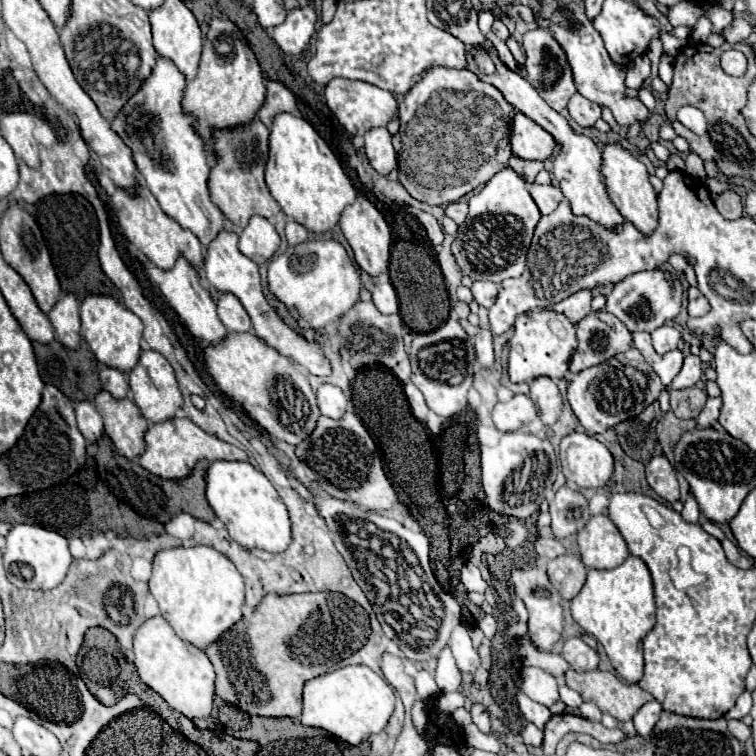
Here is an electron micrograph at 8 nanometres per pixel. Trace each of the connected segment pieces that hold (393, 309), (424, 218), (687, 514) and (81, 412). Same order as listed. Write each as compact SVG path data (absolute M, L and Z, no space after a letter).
M380 282L380 284L374 286L372 302L376 304L376 308L382 314L398 314L400 312L398 296L396 296L396 290L394 290L394 286L390 282Z
M422 212L422 214L420 214L420 222L422 222L422 226L426 228L430 242L432 242L434 246L440 246L440 244L444 242L444 232L442 232L442 228L440 228L438 220L436 220L432 214Z
M688 492L688 496L686 496L682 516L684 516L686 522L698 522L698 518L700 518L700 508L698 508L698 502L696 502L692 492Z
M82 400L74 406L74 410L76 410L76 420L78 420L78 428L80 428L82 436L88 442L96 442L104 430L102 430L102 418L96 412L94 404L88 400Z

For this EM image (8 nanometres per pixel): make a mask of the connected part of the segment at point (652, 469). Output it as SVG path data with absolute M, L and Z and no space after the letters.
M652 456L652 460L646 462L646 480L650 488L666 502L674 502L680 498L680 488L676 480L676 472L666 460L666 456Z

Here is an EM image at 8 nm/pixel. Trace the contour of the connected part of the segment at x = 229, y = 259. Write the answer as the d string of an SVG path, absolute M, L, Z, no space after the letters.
M228 230L220 232L218 238L208 246L206 256L204 256L204 276L208 278L208 282L216 290L220 290L224 294L234 294L240 300L240 304L244 306L244 310L248 312L248 316L252 320L254 334L260 340L266 340L266 344L270 344L270 348L274 348L276 352L280 352L288 360L296 362L298 366L306 368L314 376L330 376L332 374L332 366L330 366L328 358L324 356L322 344L316 340L306 340L292 326L288 326L284 318L278 316L274 306L270 306L266 302L266 296L262 292L262 278L258 274L258 266L256 266L256 262L252 262L250 258L246 258L238 250L238 236L234 232L228 232Z

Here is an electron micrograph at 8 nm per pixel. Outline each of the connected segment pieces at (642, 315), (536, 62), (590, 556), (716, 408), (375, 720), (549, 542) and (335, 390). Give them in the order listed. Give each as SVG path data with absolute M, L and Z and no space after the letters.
M662 268L644 270L614 284L606 300L606 310L612 312L630 332L654 332L666 320L674 320L678 316L684 292L686 284L682 284L674 272Z
M536 28L524 34L522 40L522 48L526 52L526 72L528 72L528 82L536 88L536 92L540 94L540 98L554 108L556 112L564 110L568 106L568 100L572 98L572 94L576 94L576 86L572 82L572 70L566 62L566 56L560 48L560 44L552 38L552 34L544 28Z
M592 516L578 532L578 548L586 568L616 568L630 556L628 546L608 516Z
M708 398L704 410L700 412L696 420L696 428L712 428L718 422L718 412L720 412L722 400L720 398Z
M336 666L333 670L304 684L304 708L300 722L304 726L322 728L356 746L386 726L394 710L394 692L390 684L368 666Z
M538 538L536 540L536 552L542 558L556 558L566 554L566 548L558 538Z
M322 384L316 392L316 398L318 398L318 408L324 416L332 420L340 420L346 414L348 400L346 400L346 394L338 386Z

